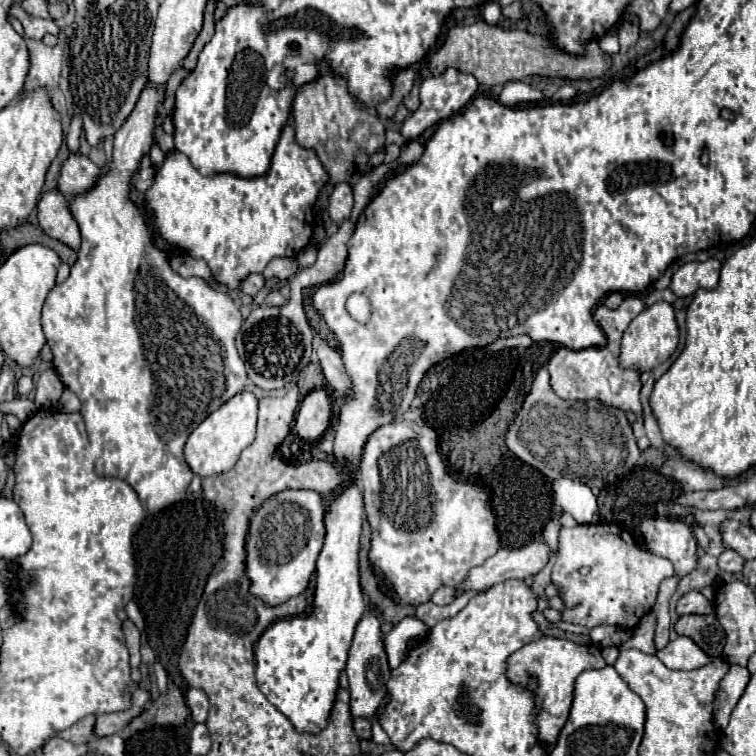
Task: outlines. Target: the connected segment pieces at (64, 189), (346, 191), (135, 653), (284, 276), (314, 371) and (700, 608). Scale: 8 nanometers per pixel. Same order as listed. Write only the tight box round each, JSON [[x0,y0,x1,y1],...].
[[57,152,101,196],[329,182,353,224],[123,620,141,668],[263,258,299,280],[299,364,325,396],[677,592,713,614]]

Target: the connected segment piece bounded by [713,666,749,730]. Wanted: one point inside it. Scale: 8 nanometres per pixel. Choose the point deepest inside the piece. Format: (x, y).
(732, 686)

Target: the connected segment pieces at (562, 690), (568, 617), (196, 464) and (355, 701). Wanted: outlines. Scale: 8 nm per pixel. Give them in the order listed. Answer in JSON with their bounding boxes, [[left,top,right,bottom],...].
[[507,638,607,746],[551,524,673,628],[185,392,257,478],[347,610,391,718]]

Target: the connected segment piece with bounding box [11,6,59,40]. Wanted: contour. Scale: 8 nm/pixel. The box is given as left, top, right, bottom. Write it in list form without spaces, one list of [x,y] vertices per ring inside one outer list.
[[[13,6],[11,12],[13,12],[15,18],[19,18],[21,21],[27,38],[41,40],[45,34],[57,34],[59,32],[59,28],[55,26],[55,22],[51,22],[51,19],[31,16],[23,8],[19,8],[19,6]]]

